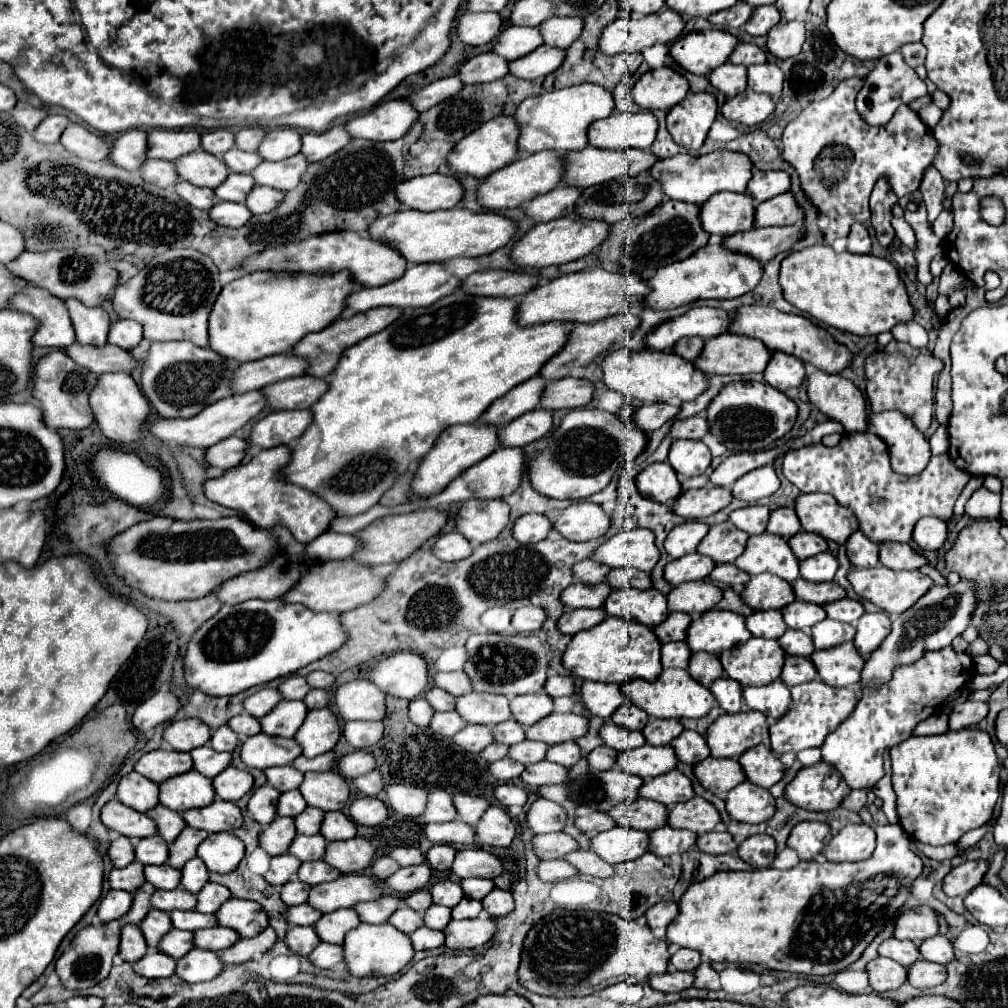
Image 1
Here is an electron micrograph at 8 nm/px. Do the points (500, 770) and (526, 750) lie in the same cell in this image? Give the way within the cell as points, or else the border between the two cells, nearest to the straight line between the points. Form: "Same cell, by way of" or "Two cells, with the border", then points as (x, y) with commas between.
Two cells, with the border (507, 756), (526, 766)

